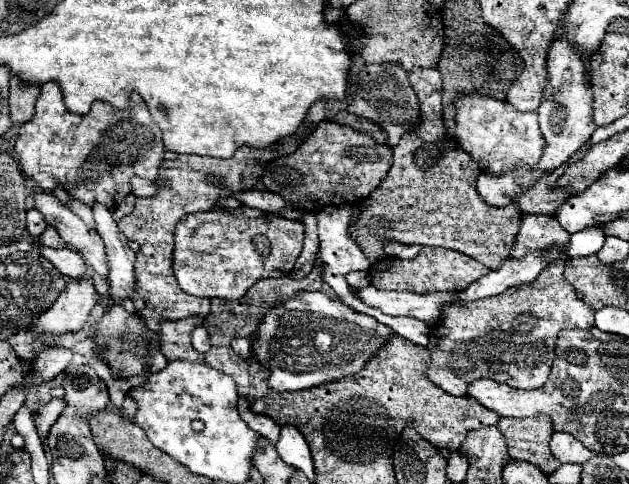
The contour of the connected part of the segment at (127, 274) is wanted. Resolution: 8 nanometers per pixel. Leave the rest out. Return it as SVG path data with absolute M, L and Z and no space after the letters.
M103 205L93 207L97 233L105 243L105 255L109 263L109 293L111 299L121 303L131 299L137 293L137 277L135 277L135 251L127 247L127 237L117 229L117 223Z

